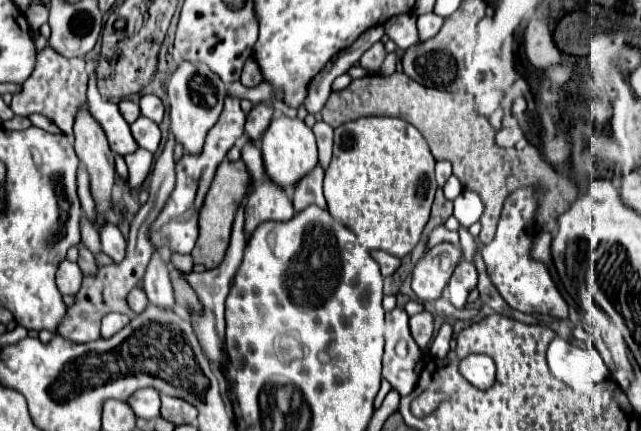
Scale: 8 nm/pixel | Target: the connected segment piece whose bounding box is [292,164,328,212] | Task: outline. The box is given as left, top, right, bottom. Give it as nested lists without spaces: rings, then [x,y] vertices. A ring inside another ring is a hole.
[[[320,164],[306,176],[302,178],[296,188],[294,188],[294,210],[300,212],[306,206],[320,206],[322,210],[328,208],[324,192],[322,192],[322,178],[324,178],[324,170],[320,168]]]

